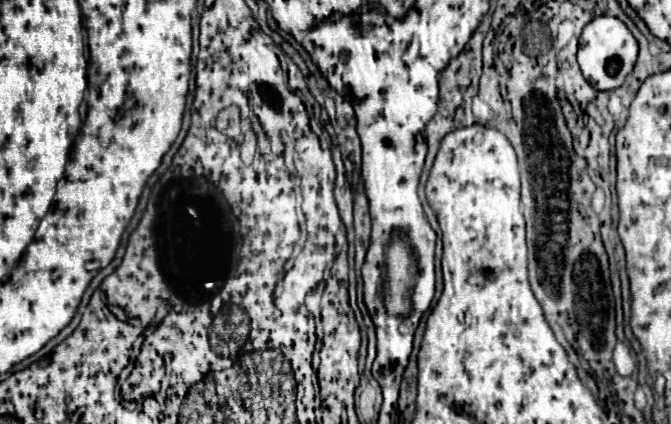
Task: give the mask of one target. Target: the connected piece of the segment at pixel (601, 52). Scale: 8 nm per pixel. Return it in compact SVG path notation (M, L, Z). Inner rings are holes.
M600 15L600 17L594 17L584 27L580 35L580 45L578 45L578 65L582 69L582 75L594 89L608 91L624 85L626 77L634 69L636 59L638 59L638 41L618 17Z

